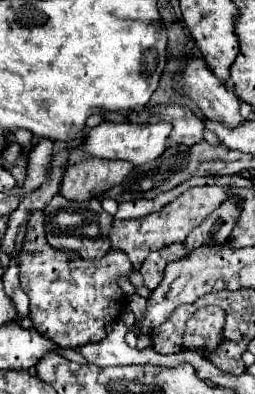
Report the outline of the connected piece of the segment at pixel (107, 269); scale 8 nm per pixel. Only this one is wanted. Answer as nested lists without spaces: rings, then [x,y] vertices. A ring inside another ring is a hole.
[[[35,211],[29,219],[27,241],[23,243],[17,261],[21,289],[31,299],[31,321],[35,329],[57,341],[61,347],[81,347],[87,343],[103,341],[107,337],[107,323],[115,321],[127,305],[117,279],[119,275],[131,273],[133,265],[129,257],[121,251],[111,249],[97,261],[85,261],[77,253],[55,251],[45,239],[41,211]]]

